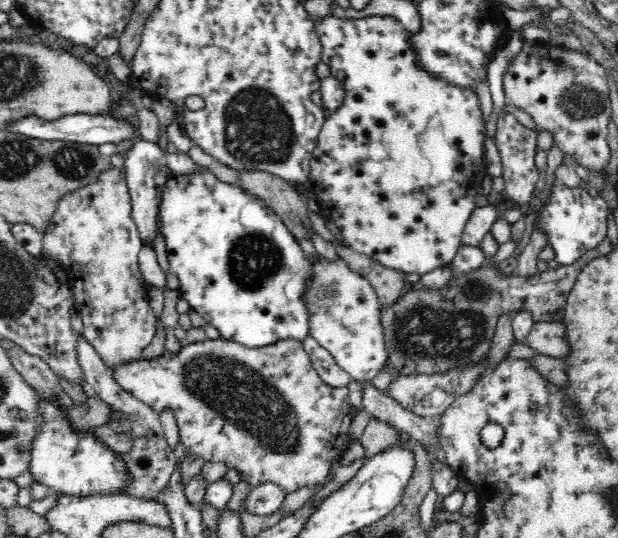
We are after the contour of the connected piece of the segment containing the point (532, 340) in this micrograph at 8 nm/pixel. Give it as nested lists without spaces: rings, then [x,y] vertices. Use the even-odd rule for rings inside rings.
[[[536,322],[532,324],[530,332],[523,343],[538,354],[563,359],[568,356],[568,343],[566,343],[566,331],[561,322]]]

